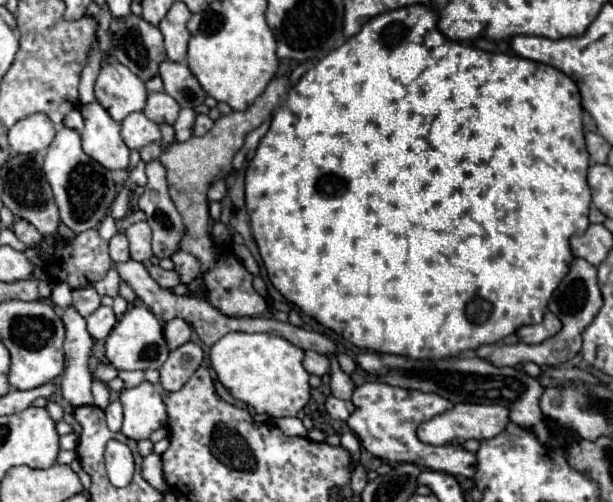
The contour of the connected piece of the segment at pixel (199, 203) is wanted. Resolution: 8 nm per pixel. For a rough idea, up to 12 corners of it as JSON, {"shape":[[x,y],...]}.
{"shape":[[275,77],[245,111],[169,145],[161,163],[183,217],[179,247],[213,267],[211,183],[291,87]]}

